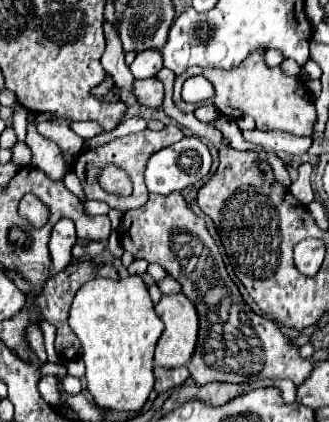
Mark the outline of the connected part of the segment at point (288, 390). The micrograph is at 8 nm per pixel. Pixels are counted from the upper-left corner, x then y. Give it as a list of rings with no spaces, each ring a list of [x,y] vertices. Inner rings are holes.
[[[269,379],[269,385],[273,387],[281,387],[283,389],[283,399],[289,403],[289,401],[295,401],[295,385],[289,381],[289,379]]]

